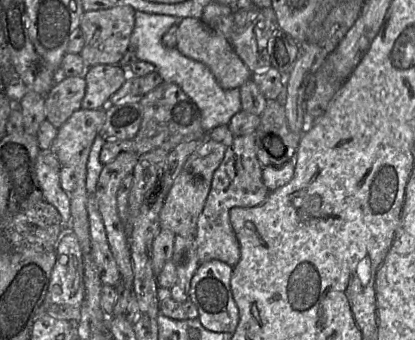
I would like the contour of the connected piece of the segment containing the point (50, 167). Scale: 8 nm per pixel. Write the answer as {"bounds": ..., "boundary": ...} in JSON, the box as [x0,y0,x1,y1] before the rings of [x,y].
{"bounds":[36,151,71,229],"boundary":[[[40,151],[36,160],[36,177],[45,200],[59,213],[65,228],[71,229],[70,197],[61,187],[61,164],[49,151]]]}

